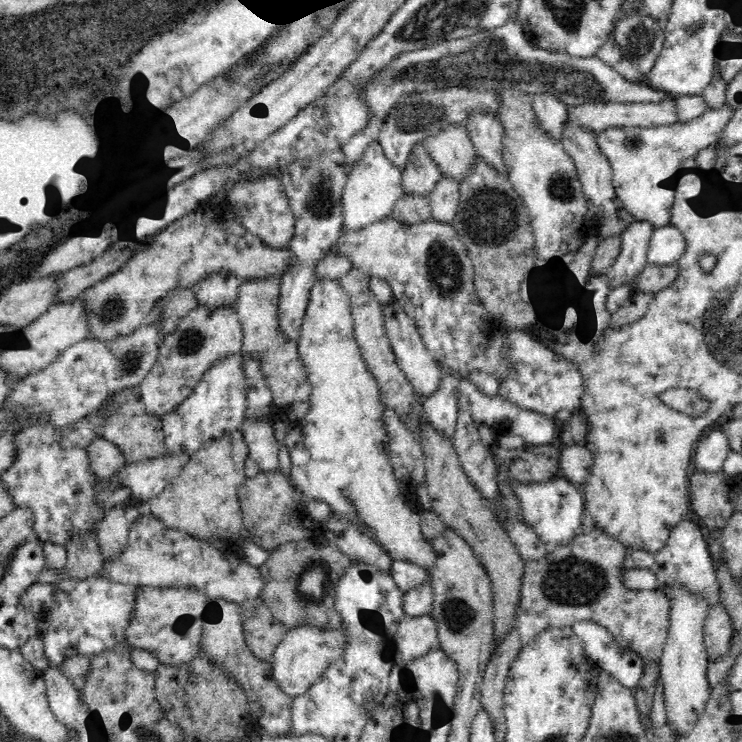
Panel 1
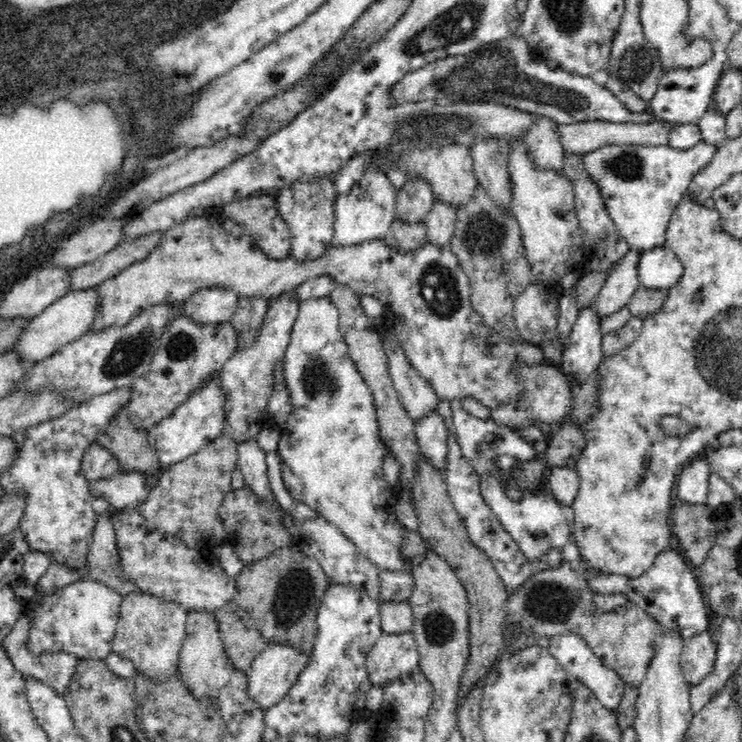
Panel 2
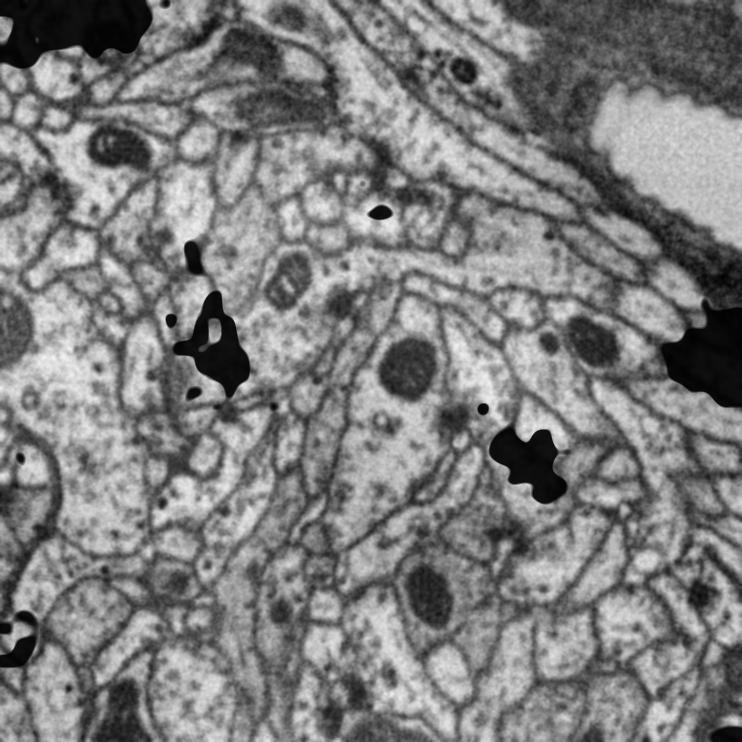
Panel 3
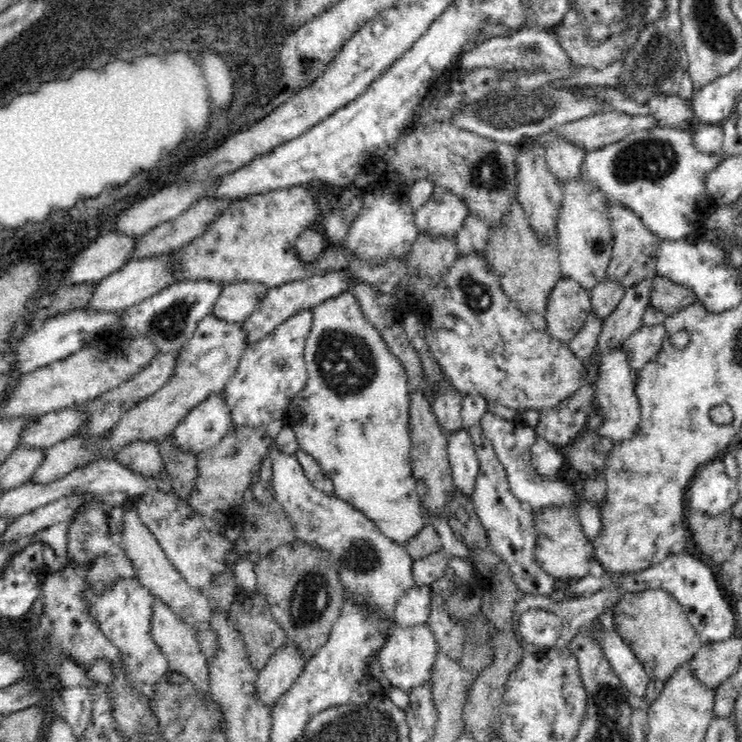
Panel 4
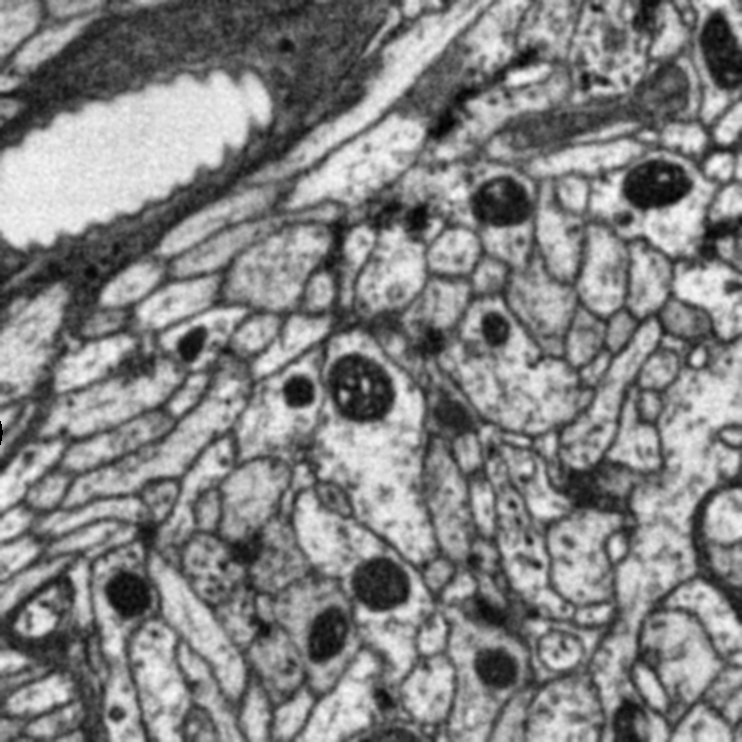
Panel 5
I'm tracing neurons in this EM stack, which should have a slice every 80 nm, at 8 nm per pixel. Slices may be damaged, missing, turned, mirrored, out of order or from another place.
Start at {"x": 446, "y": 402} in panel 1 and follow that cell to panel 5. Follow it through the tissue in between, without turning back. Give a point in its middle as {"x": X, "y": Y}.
{"x": 482, "y": 498}

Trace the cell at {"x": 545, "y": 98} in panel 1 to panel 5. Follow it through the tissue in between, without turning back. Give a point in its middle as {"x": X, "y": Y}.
{"x": 573, "y": 191}

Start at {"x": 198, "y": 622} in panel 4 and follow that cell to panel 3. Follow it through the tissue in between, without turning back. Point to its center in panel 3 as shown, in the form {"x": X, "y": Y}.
{"x": 602, "y": 573}

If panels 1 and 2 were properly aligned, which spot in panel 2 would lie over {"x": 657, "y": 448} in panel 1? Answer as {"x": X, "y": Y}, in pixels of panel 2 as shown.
{"x": 642, "y": 470}

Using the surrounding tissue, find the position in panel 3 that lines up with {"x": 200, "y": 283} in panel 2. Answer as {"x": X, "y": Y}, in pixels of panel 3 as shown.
{"x": 532, "y": 277}

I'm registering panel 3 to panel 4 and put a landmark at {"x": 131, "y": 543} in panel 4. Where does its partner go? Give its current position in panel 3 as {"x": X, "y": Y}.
{"x": 611, "y": 560}

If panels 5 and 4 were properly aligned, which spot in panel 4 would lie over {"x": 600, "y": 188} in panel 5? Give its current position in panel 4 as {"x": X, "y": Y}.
{"x": 588, "y": 165}

